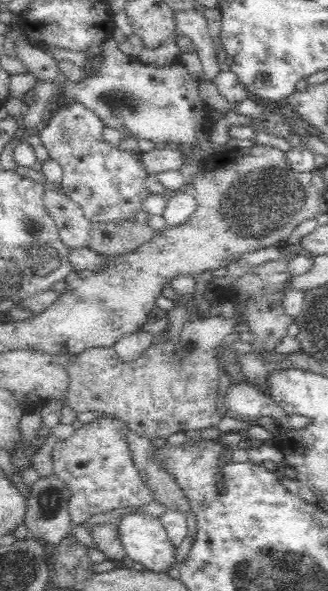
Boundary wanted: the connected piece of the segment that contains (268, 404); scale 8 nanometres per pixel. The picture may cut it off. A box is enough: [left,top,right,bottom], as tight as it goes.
[224,382,311,429]

